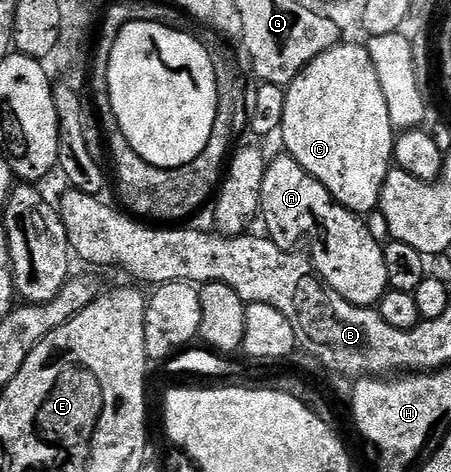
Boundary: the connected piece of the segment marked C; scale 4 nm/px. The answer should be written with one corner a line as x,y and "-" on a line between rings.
341,42
303,68
284,93
279,134
283,140
283,151
345,212
355,212
364,218
367,212
375,213
379,209
382,186
394,164
394,129
386,110
386,100
382,98
378,76
368,58
367,47
360,45
359,48
356,44

